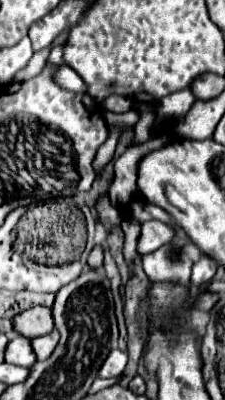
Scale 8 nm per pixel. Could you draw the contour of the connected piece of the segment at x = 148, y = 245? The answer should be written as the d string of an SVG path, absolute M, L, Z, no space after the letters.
M162 221L142 223L142 233L138 239L138 251L140 251L140 255L156 251L158 247L170 243L172 237L174 237L174 229L168 223L162 223Z

